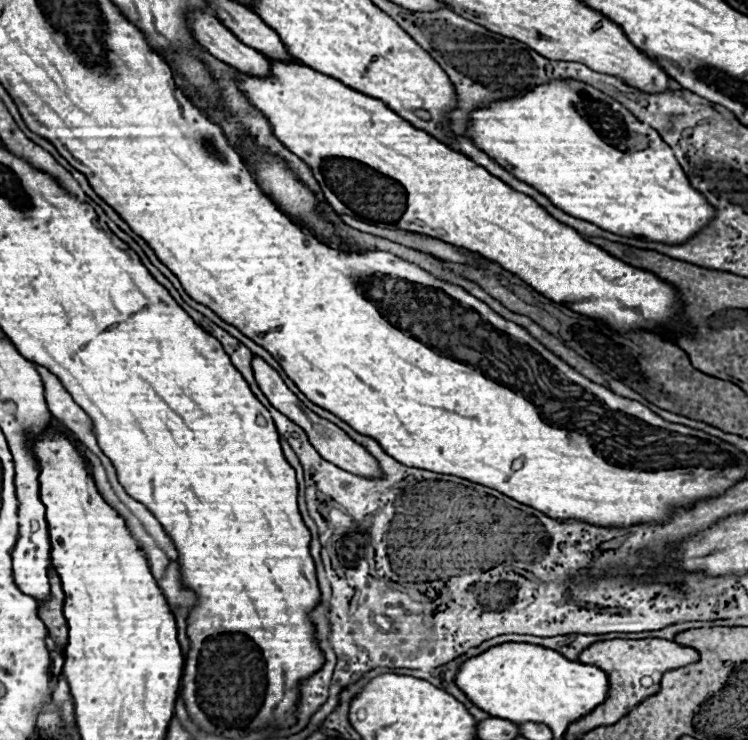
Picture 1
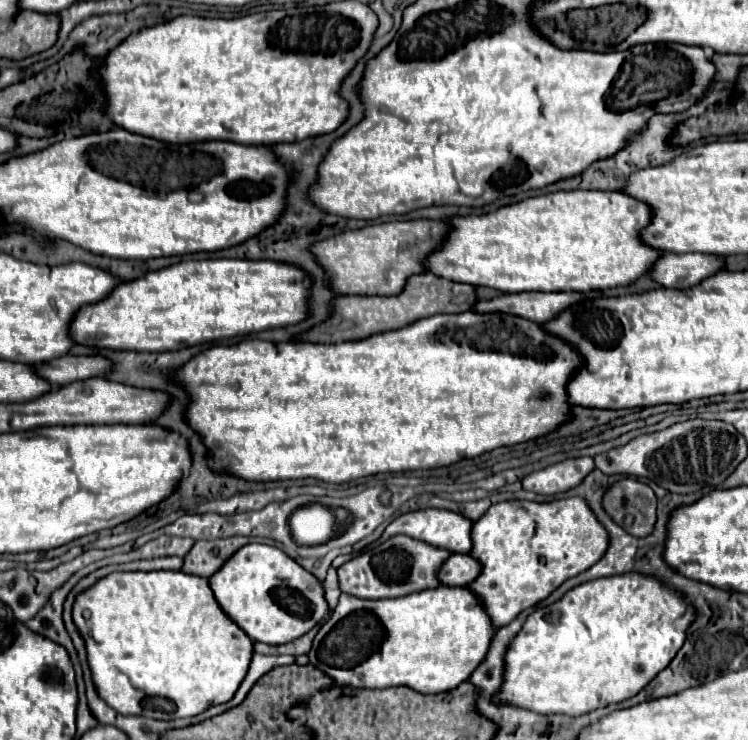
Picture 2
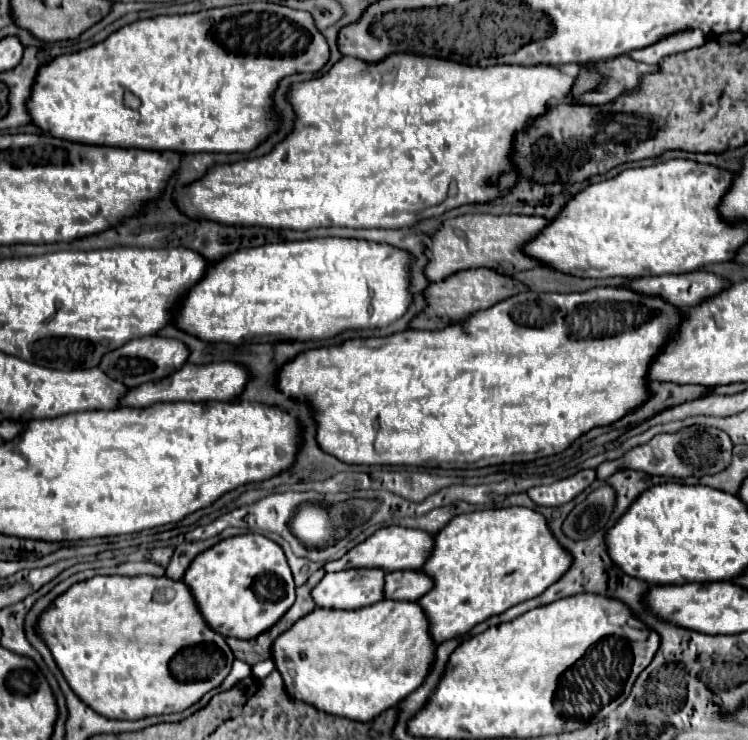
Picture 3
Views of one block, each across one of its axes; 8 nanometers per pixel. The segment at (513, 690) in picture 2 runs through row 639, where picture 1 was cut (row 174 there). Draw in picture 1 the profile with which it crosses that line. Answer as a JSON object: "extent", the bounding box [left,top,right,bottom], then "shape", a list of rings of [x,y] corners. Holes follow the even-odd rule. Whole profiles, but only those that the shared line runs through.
{"extent":[468,82,716,244],"shape":[[[550,82],[522,98],[482,106],[478,112],[472,112],[468,136],[492,160],[498,160],[508,172],[514,172],[518,180],[538,188],[554,206],[618,236],[684,244],[716,216],[714,206],[692,188],[682,166],[678,166],[672,150],[660,140],[658,132],[634,120],[626,108],[588,84]]]}

